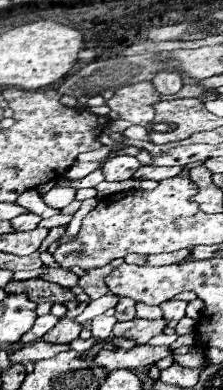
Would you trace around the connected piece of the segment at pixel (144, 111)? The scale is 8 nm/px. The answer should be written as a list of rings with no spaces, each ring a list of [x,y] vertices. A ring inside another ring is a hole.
[[[150,82],[128,84],[114,92],[112,100],[108,102],[114,112],[118,112],[120,119],[133,124],[146,124],[154,118],[154,104],[160,100],[160,94],[154,90]]]

